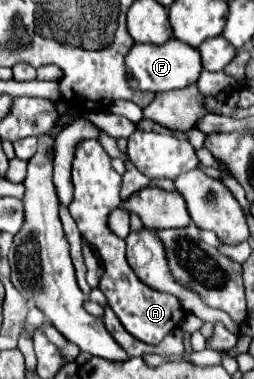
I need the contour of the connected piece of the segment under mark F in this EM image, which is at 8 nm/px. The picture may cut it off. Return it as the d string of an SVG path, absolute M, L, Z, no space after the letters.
M171 38L169 42L157 44L135 44L125 56L125 68L131 76L131 82L137 90L151 90L151 92L169 92L179 90L195 82L201 74L201 56L199 50Z

